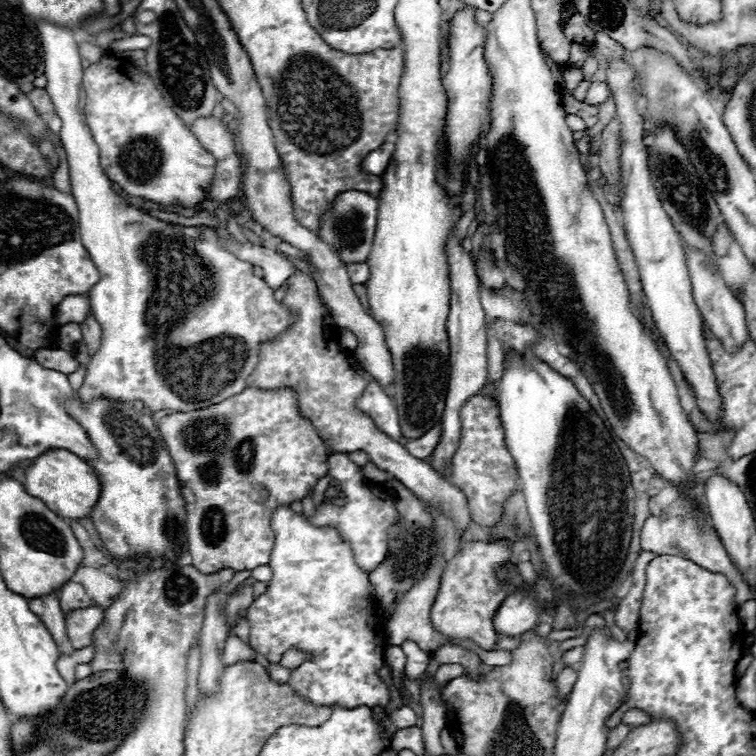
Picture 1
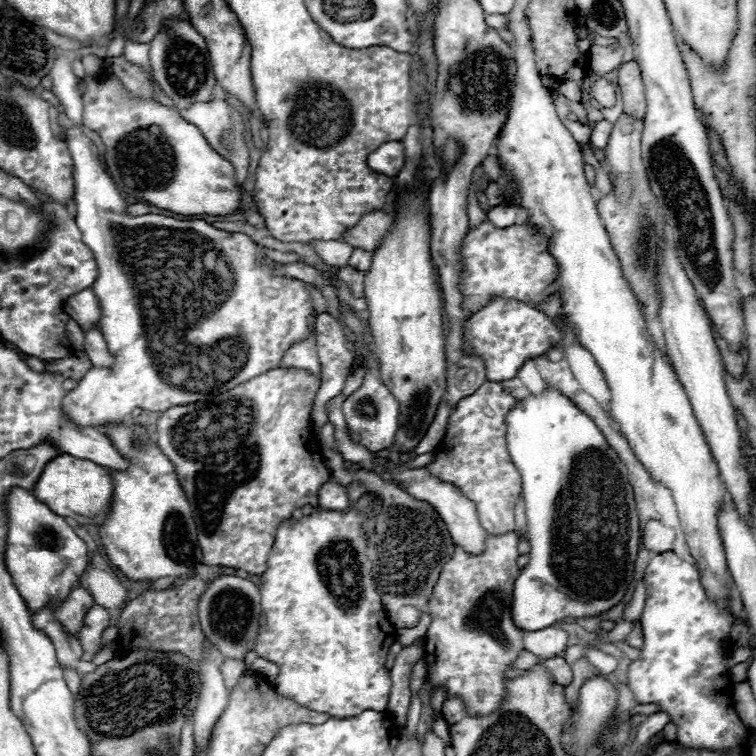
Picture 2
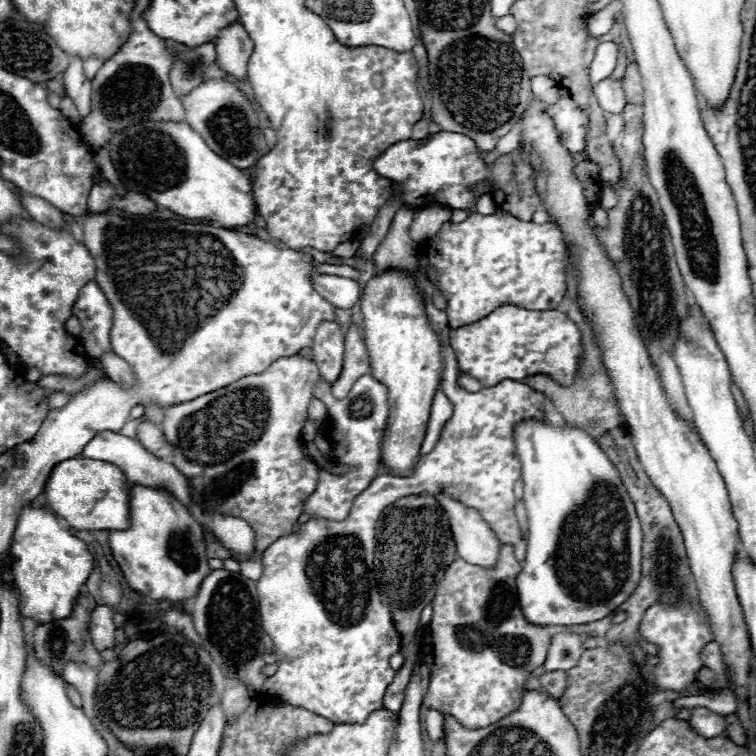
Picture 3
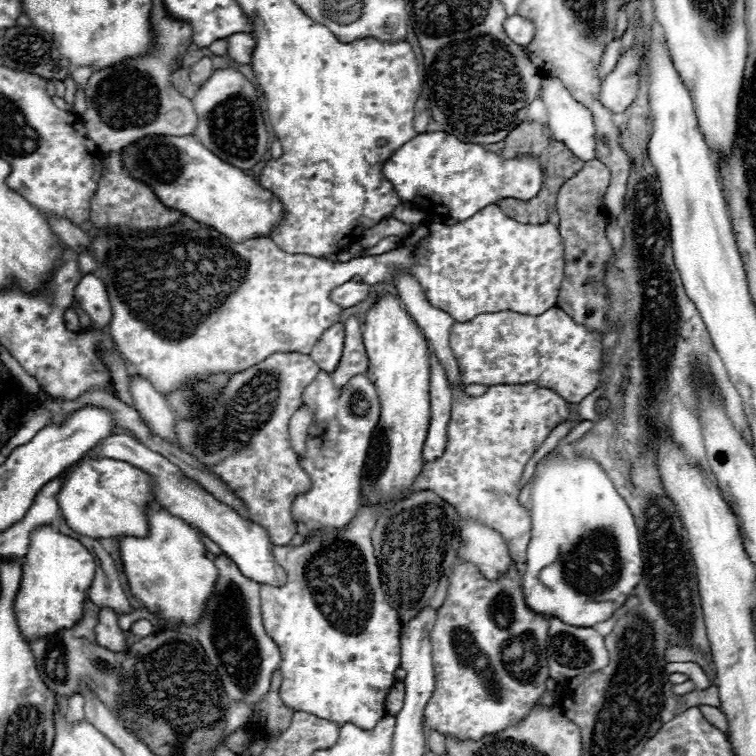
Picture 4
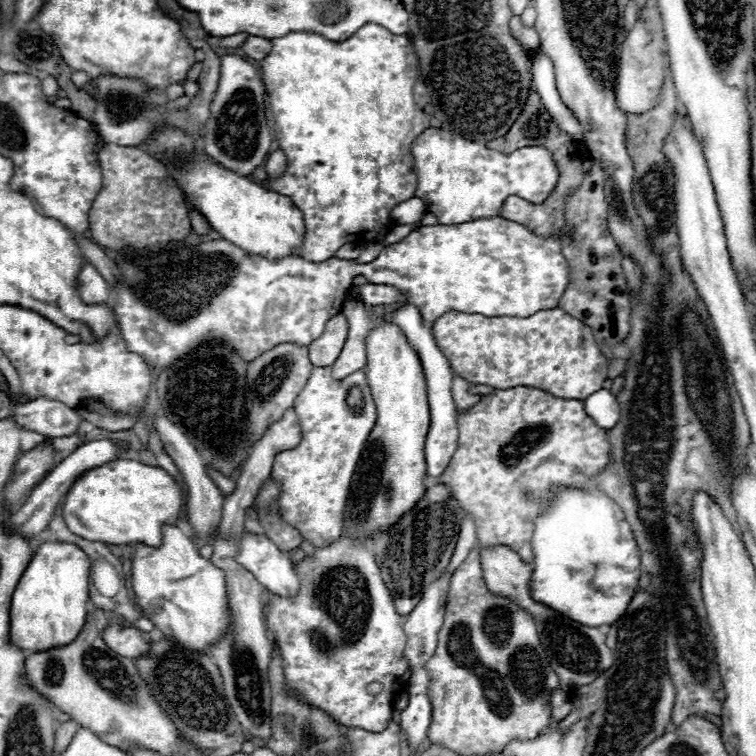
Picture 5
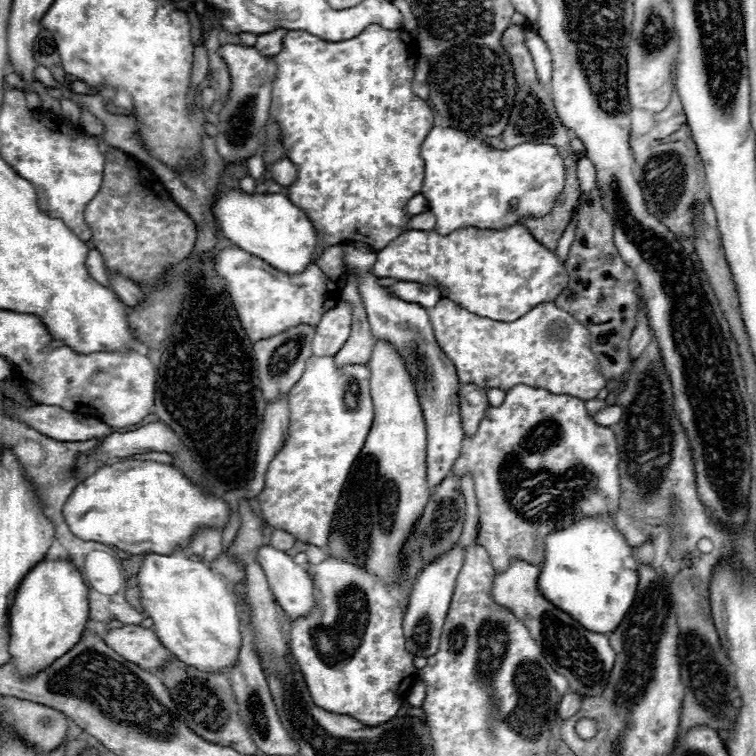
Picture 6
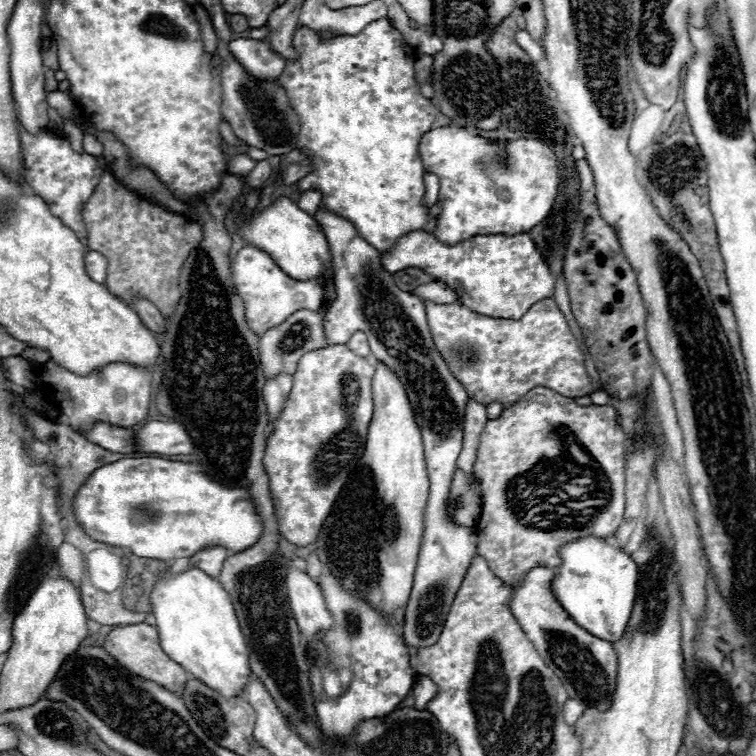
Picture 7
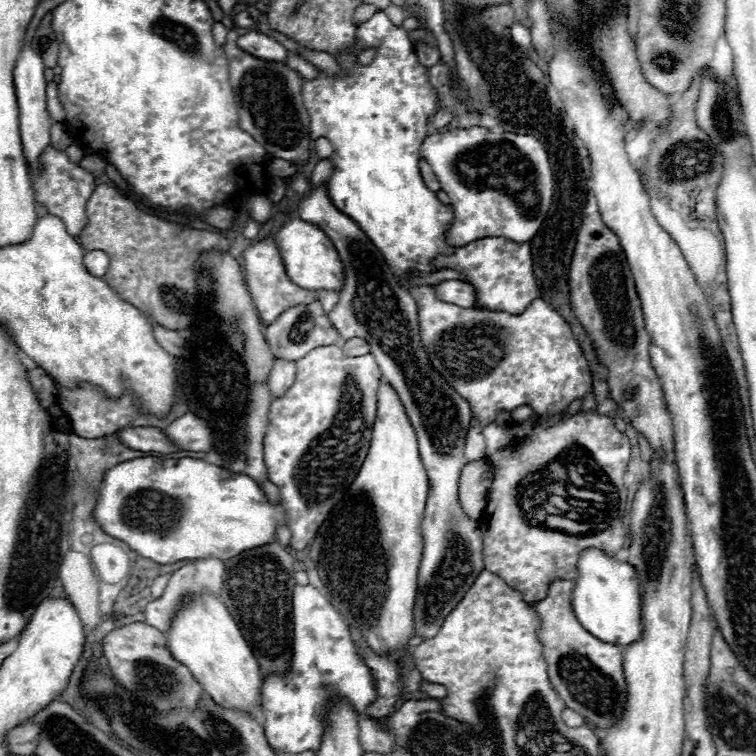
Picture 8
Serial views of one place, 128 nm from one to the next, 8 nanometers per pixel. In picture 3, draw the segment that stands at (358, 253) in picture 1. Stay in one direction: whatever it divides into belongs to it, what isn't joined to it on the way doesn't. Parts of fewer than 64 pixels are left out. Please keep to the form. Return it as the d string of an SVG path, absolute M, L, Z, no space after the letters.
M400 208L390 224L388 234L380 242L374 262L380 270L398 268L398 270L418 270L416 262L416 242L410 238L408 228L412 224L414 210Z

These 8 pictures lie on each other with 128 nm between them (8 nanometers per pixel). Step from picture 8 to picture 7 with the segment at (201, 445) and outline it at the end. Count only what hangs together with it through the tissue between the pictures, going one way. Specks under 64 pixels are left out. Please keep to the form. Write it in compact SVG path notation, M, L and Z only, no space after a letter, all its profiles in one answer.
M152 420L144 424L134 434L136 452L156 452L156 454L192 454L194 444L186 434L184 426L178 422L160 422Z

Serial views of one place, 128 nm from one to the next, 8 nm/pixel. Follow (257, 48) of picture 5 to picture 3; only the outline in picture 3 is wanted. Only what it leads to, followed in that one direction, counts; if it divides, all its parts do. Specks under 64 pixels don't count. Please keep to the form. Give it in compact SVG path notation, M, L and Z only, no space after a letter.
M234 22L218 32L212 40L216 46L216 60L220 70L236 80L246 80L246 64L253 52L254 44L240 22Z

